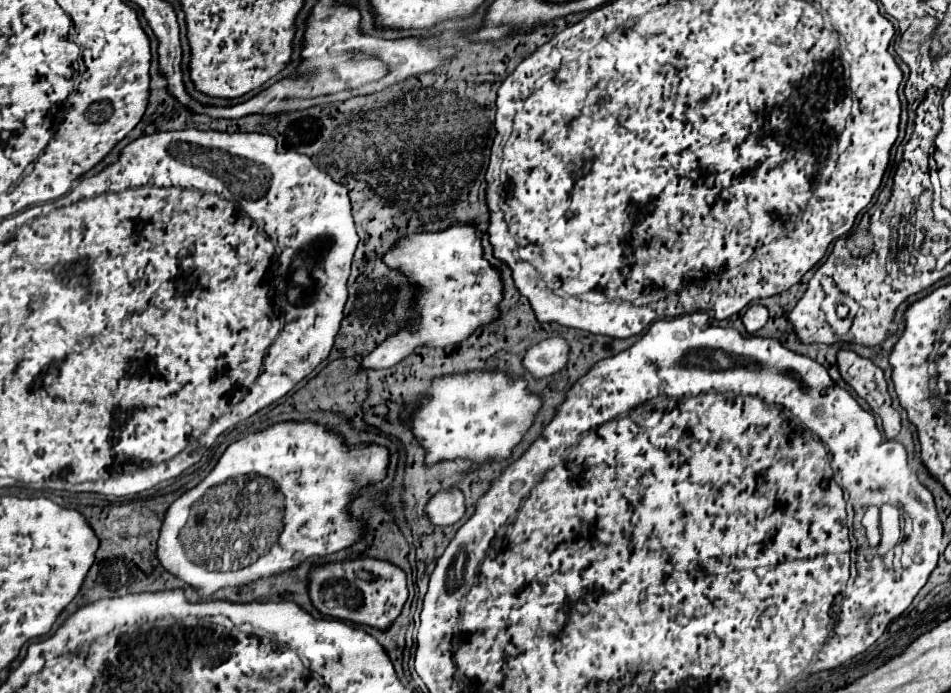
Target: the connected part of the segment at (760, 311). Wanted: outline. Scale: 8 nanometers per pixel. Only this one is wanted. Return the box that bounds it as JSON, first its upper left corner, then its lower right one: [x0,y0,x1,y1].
[742,303,768,333]

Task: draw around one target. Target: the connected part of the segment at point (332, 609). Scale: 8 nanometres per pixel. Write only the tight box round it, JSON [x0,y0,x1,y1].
[308,559,408,631]

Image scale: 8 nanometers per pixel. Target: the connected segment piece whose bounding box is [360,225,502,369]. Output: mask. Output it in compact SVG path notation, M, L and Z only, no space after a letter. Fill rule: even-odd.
M450 225L444 231L438 233L416 233L408 237L400 237L400 241L386 253L384 263L392 269L400 269L402 275L406 275L412 283L420 287L418 291L418 313L422 315L422 321L398 331L396 335L388 337L382 345L378 345L368 357L362 359L362 369L386 369L396 363L400 363L404 357L408 357L414 347L428 345L428 347L446 347L456 345L470 337L478 327L498 319L498 303L502 301L502 281L500 271L490 267L486 259L482 259L482 247L480 237L476 237L474 227L470 225Z

